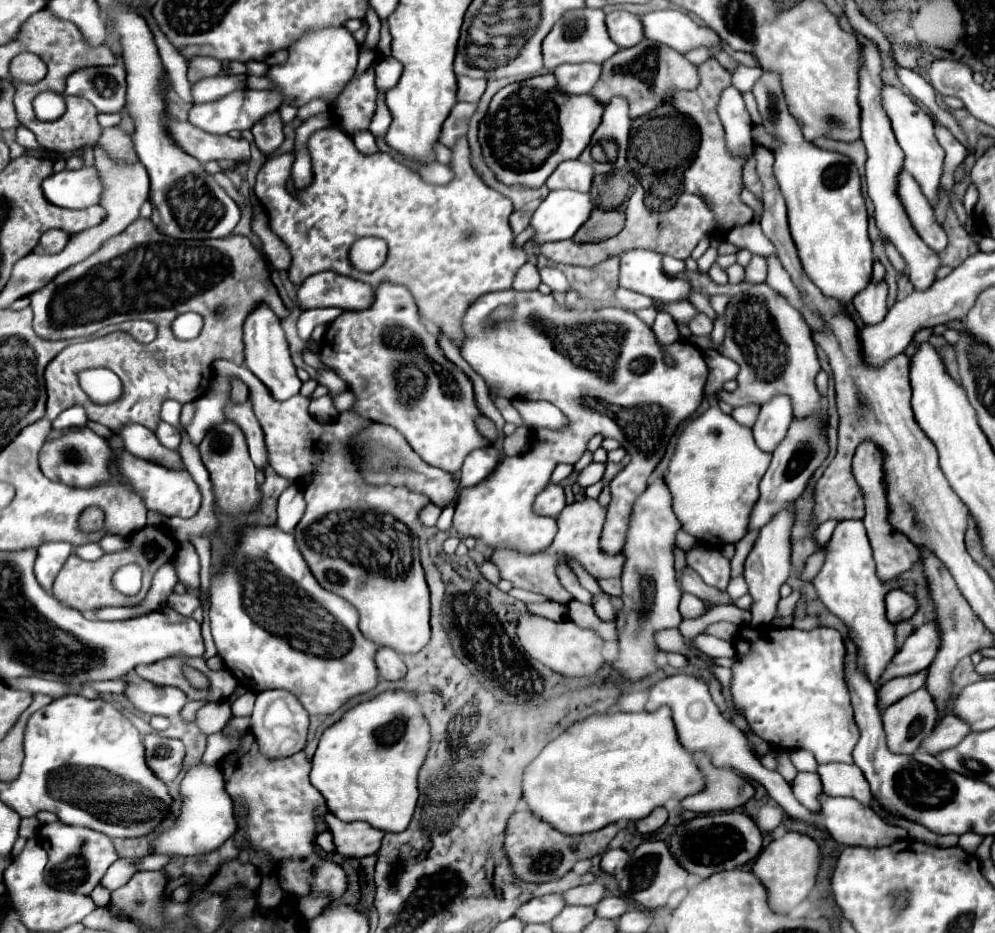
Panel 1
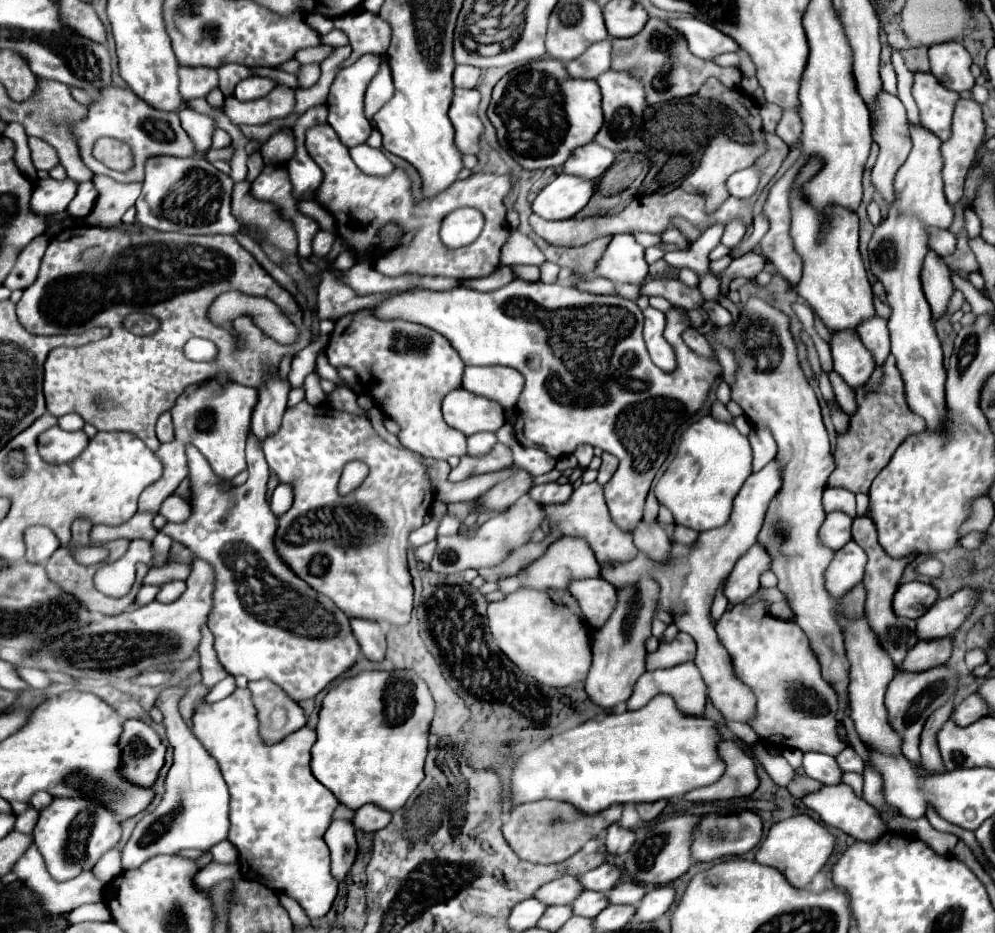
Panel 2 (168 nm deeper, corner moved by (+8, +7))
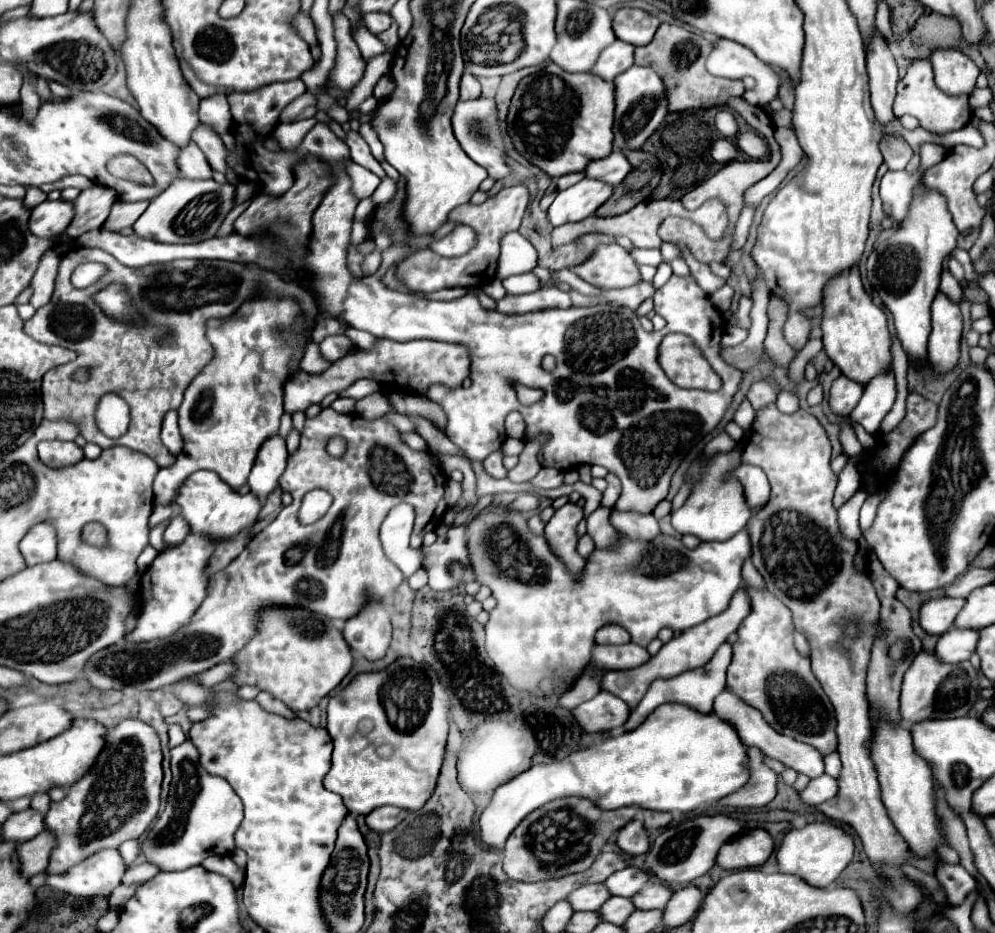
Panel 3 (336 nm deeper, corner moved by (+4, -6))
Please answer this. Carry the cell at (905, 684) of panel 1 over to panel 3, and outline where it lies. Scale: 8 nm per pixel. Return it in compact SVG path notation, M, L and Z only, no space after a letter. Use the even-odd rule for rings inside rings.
M950 629L938 639L934 655L938 657L940 663L962 663L970 659L970 655L976 649L976 643L978 643L978 631Z

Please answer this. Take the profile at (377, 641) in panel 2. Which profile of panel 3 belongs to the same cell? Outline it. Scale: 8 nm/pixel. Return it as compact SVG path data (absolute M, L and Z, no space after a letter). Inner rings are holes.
M370 601L368 607L348 619L344 627L344 639L352 651L364 655L368 661L380 661L386 655L390 637L390 611L376 601Z

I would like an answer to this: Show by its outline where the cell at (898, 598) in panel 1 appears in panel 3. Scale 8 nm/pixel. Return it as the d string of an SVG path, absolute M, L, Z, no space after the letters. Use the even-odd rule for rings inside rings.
M960 597L928 599L918 611L918 625L930 635L942 635L952 627L952 621L962 605L964 599Z

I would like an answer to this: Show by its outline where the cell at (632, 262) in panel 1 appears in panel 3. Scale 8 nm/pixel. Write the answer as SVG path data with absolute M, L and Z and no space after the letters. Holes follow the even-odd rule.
M618 243L598 247L586 263L572 267L572 271L600 289L624 289L642 281L638 263Z

